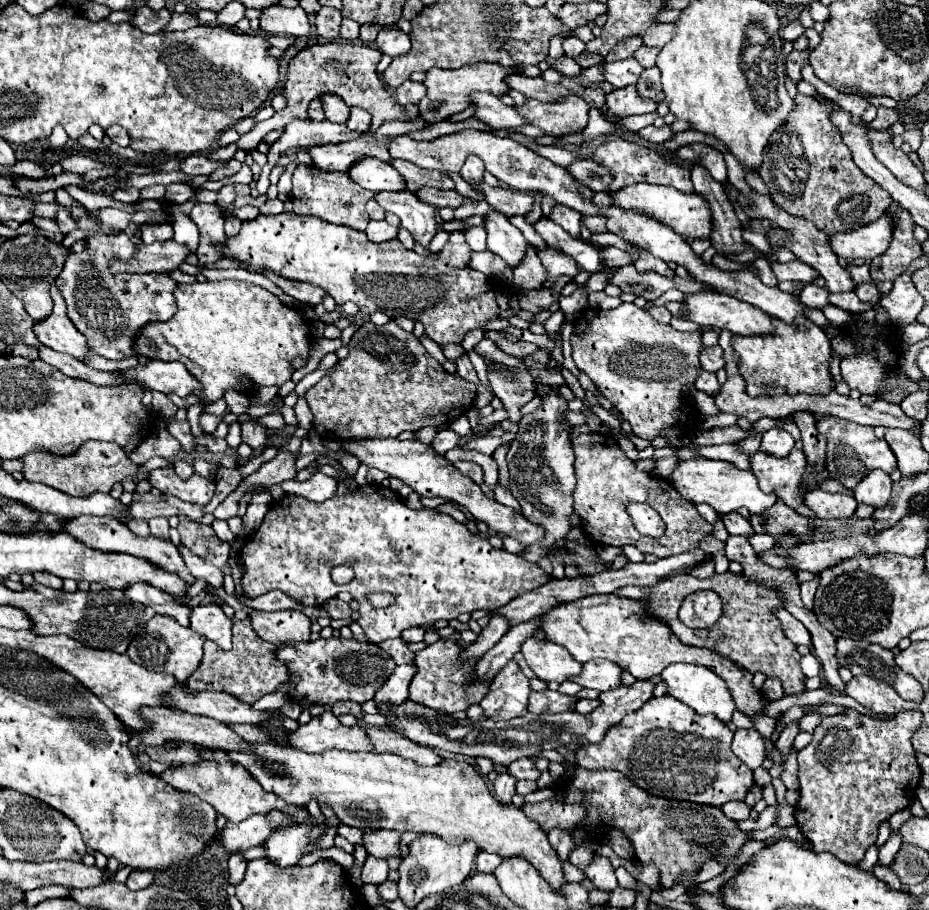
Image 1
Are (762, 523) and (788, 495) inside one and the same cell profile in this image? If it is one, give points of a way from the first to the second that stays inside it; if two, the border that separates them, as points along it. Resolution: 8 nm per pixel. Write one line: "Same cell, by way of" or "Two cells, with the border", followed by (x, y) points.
Two cells, with the border (779, 499), (783, 500), (790, 508), (796, 510), (796, 512), (801, 514), (801, 516), (805, 516), (806, 518), (808, 518), (809, 529), (811, 531)

